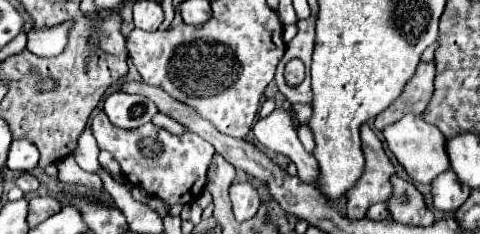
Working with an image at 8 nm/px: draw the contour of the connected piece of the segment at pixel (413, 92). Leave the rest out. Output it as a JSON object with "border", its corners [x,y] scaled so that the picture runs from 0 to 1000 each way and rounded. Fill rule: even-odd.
{"border":[[[875,265],[867,291],[867,316],[846,359],[833,419],[779,513],[779,538],[788,556],[800,556],[808,530],[829,521],[850,479],[875,496],[900,419],[904,325],[908,325],[904,265]]]}

